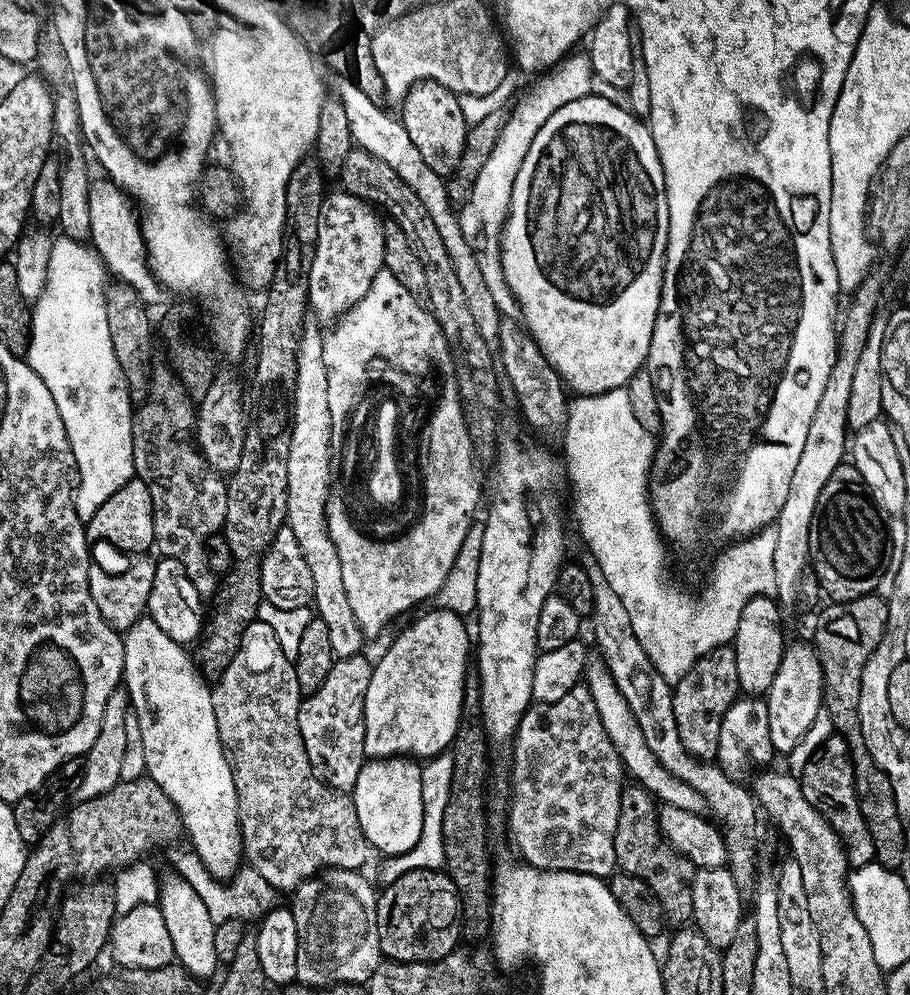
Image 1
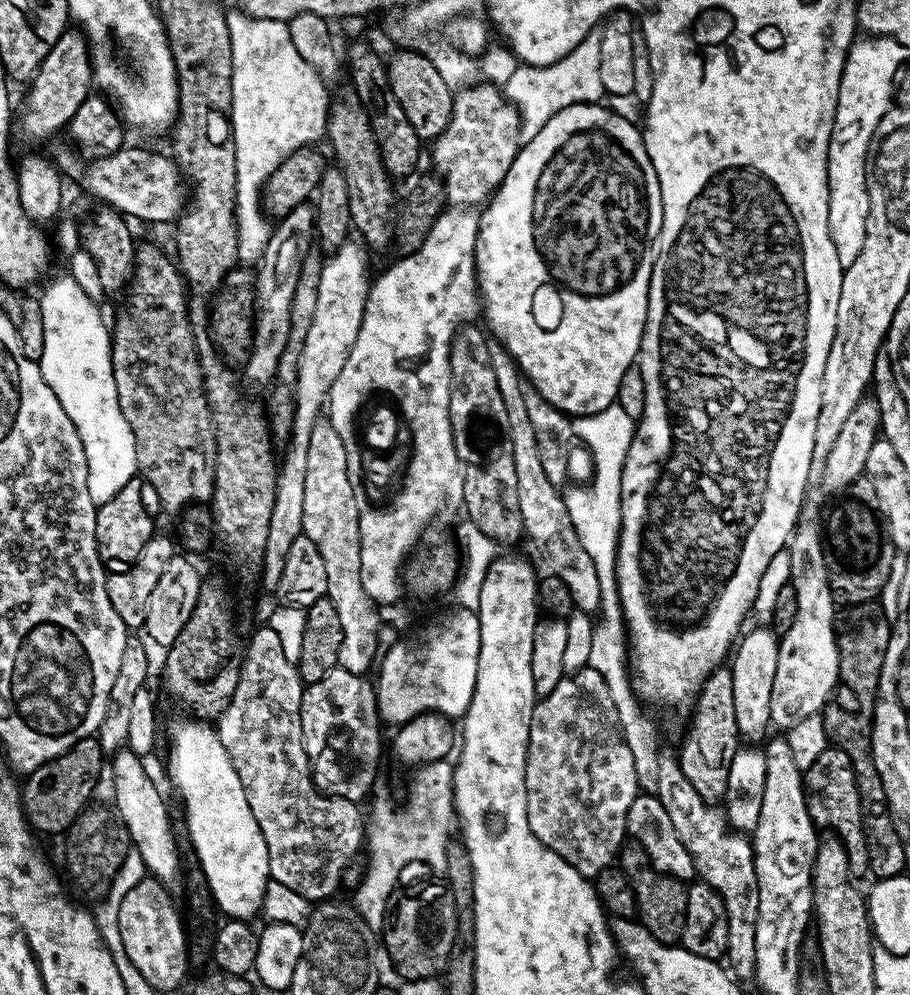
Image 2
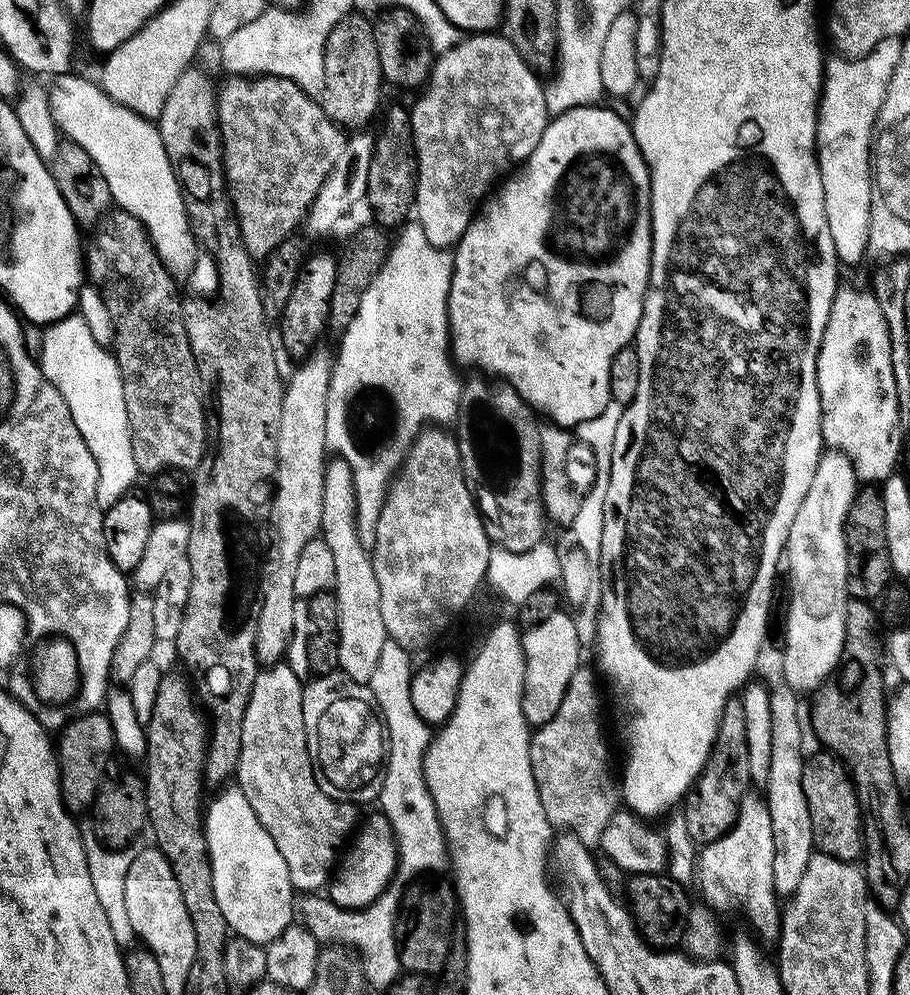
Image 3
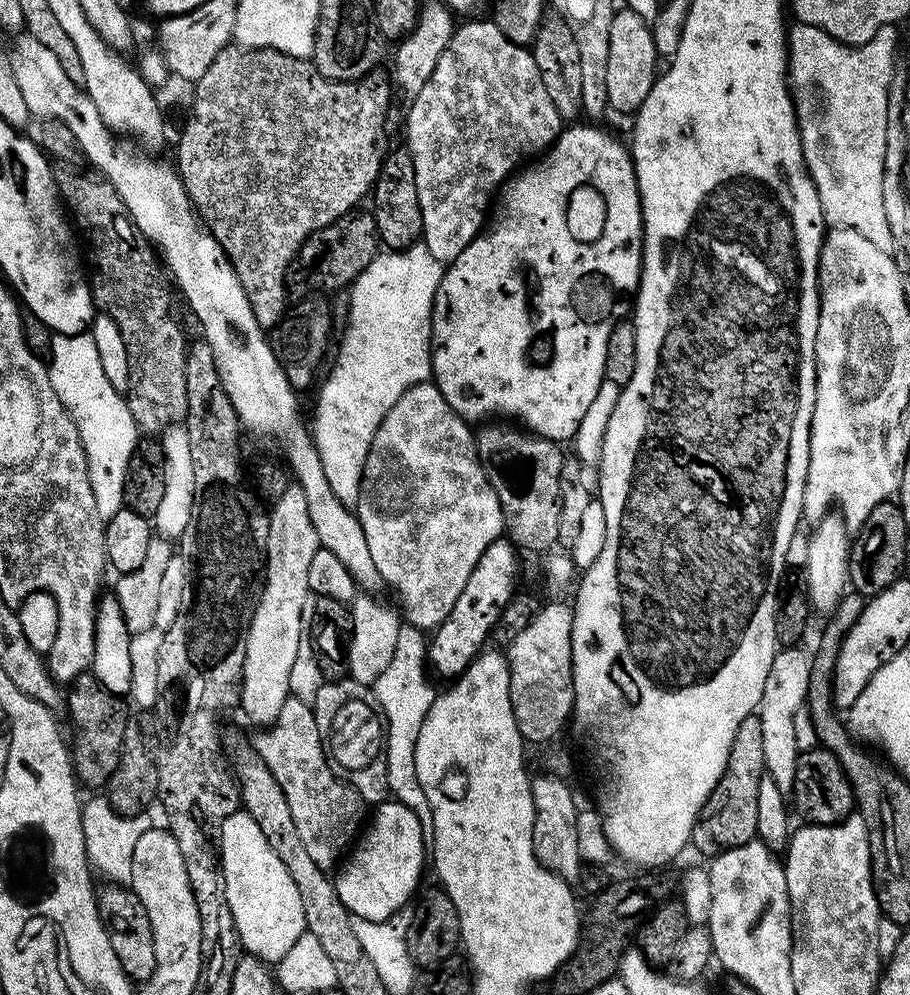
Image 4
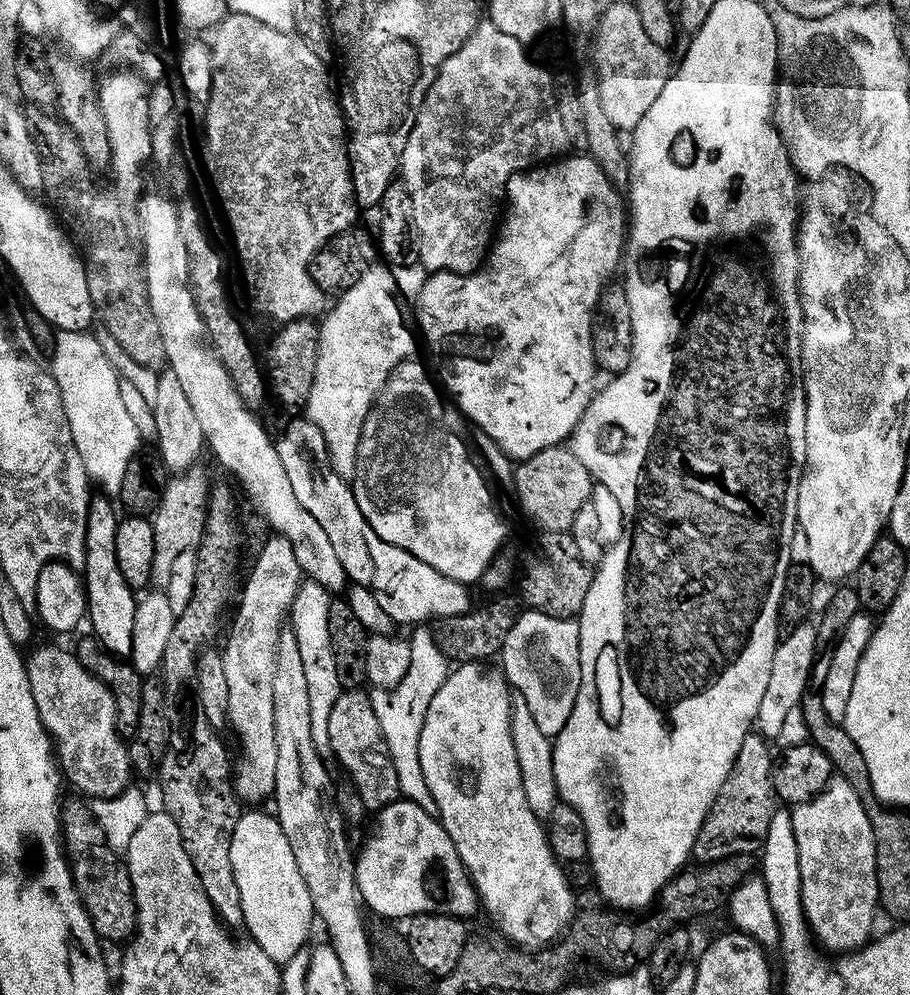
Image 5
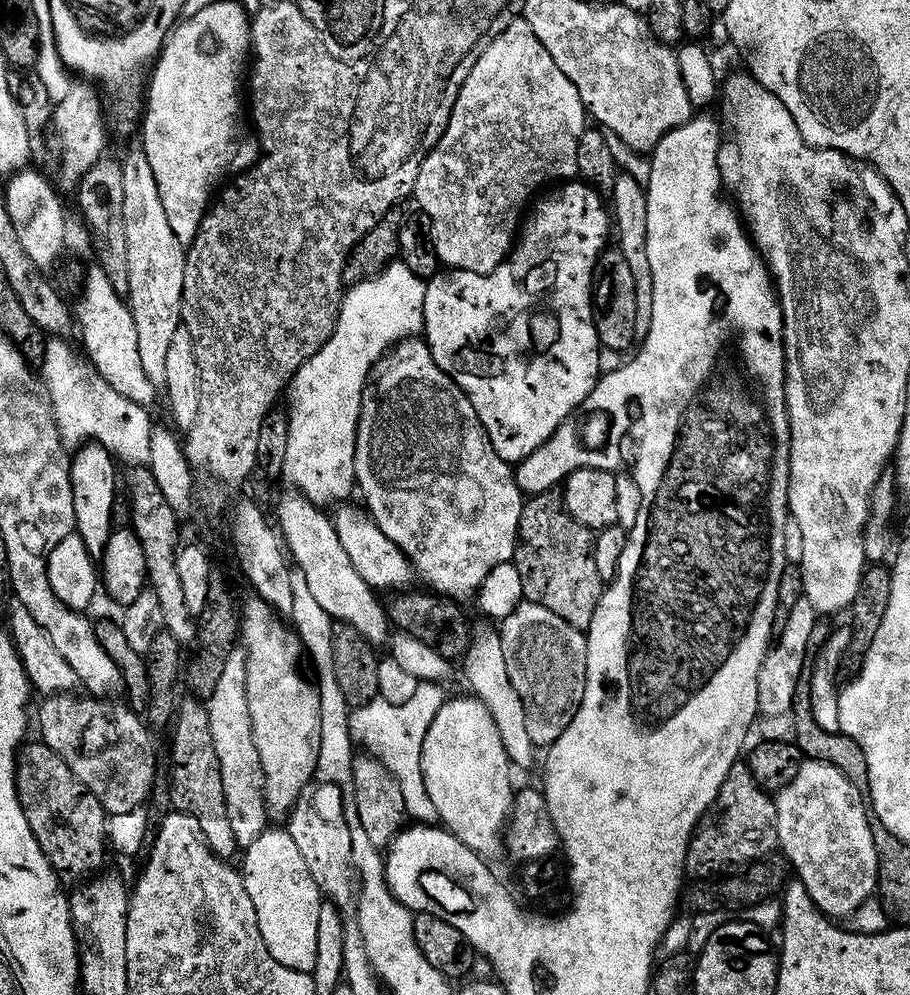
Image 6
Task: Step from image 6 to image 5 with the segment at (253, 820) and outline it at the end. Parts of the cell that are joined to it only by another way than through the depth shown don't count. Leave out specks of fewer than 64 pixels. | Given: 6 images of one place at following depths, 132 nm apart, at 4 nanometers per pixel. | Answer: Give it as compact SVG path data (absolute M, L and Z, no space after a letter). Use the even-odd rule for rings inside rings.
M279 534L269 535L251 563L252 569L249 572L247 569L226 632L228 645L222 648L222 655L229 699L228 724L236 731L236 740L240 743L240 761L237 764L235 761L231 773L232 788L237 800L248 806L260 806L276 790L274 773L278 770L278 746L274 742L274 662L280 630L289 619L302 573L290 542Z

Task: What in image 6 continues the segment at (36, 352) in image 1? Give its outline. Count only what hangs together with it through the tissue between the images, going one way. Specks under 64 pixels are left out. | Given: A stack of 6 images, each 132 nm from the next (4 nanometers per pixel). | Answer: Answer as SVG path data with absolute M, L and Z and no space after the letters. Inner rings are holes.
M64 338L53 339L46 346L42 365L42 384L52 405L52 413L56 416L62 446L75 450L95 442L107 448L113 457L124 462L131 461L128 452L128 412L131 402L94 374L93 369L82 359L81 353L76 353L68 343Z

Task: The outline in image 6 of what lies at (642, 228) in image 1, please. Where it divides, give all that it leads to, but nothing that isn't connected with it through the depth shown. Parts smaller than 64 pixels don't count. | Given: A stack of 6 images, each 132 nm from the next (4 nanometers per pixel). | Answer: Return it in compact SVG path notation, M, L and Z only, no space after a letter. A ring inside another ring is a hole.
M568 182L563 186L553 187L552 190L553 192L545 200L537 199L535 201L536 209L534 209L534 204L531 209L532 217L530 217L530 212L527 219L523 221L518 243L493 272L478 274L461 268L440 270L424 285L422 336L428 342L430 354L434 358L434 362L438 362L440 369L464 391L466 398L470 398L470 406L474 406L498 458L508 461L513 466L525 460L530 454L534 454L534 450L538 450L538 446L542 446L542 442L546 442L550 438L550 434L554 434L554 430L558 430L560 423L575 413L601 377L598 368L600 339L594 330L592 321L592 274L596 271L596 259L599 258L610 240L610 212L606 207L605 197L590 184Z

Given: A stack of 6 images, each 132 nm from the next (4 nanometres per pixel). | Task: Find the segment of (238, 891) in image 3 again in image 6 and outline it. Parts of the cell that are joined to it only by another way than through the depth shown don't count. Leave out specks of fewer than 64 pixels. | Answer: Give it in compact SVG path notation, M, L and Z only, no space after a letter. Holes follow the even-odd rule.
M269 826L243 852L242 875L246 894L250 894L254 902L254 914L258 914L258 930L262 930L262 942L266 942L266 950L270 950L272 957L282 962L282 966L290 966L299 972L312 972L318 950L318 918L322 893L314 878L310 878L310 870L306 870L306 862L302 862L302 854L298 846L294 846L294 838L290 838L283 827Z

